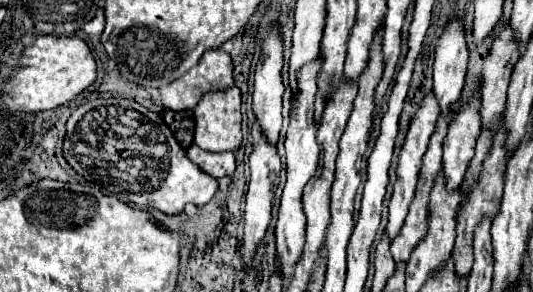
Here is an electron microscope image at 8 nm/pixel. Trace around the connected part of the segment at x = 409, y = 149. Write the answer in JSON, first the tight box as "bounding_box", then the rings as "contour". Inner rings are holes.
{"bounding_box":[386,96,440,240],"contour":[[[426,96],[422,100],[422,106],[420,110],[414,114],[412,122],[410,122],[410,130],[408,130],[408,136],[406,136],[406,142],[402,146],[402,152],[400,152],[400,160],[398,160],[398,180],[394,184],[394,192],[392,192],[392,198],[390,198],[390,220],[388,220],[388,226],[386,226],[386,236],[390,240],[394,240],[394,236],[398,236],[398,232],[402,230],[402,224],[404,224],[404,218],[406,218],[406,212],[410,208],[410,200],[414,200],[414,188],[418,184],[418,172],[422,168],[422,156],[426,154],[426,148],[428,148],[428,142],[430,142],[430,136],[434,134],[434,128],[436,128],[436,120],[440,116],[440,106],[438,102],[434,100],[434,96]]]}

